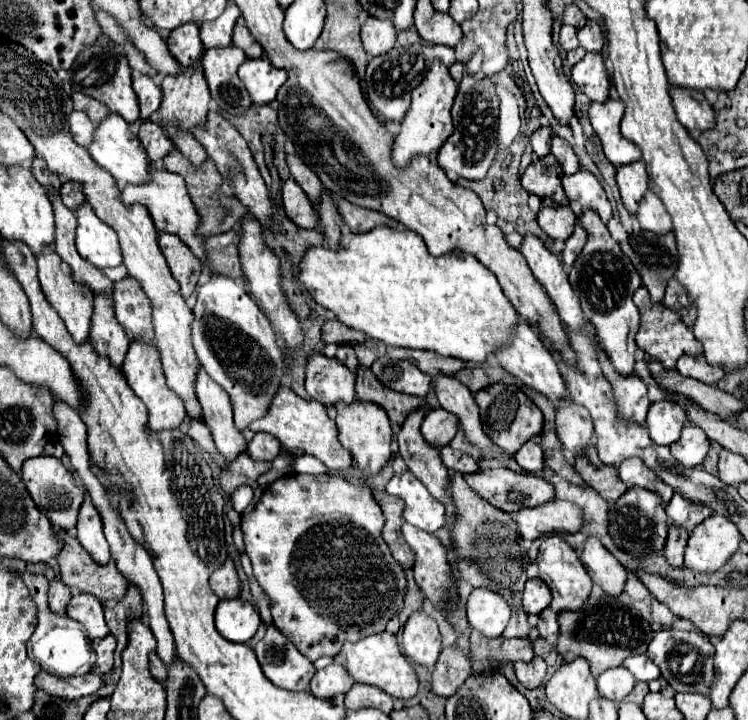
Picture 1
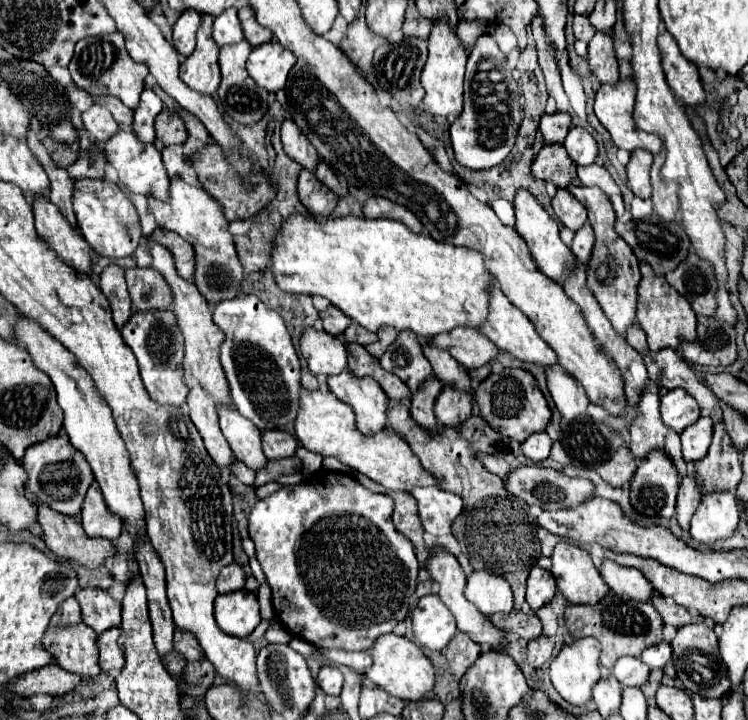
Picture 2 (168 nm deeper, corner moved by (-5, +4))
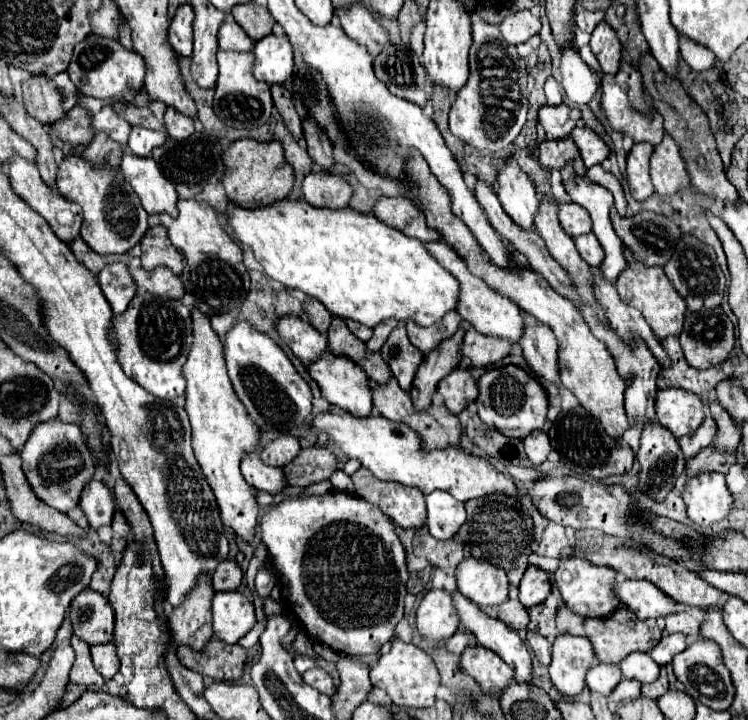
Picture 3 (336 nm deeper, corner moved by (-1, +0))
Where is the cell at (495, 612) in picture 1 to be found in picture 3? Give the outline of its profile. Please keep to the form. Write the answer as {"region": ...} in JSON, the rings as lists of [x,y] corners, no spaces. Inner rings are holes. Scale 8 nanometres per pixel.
{"region":[[[463,558],[455,570],[457,588],[477,606],[497,606],[507,600],[509,580],[505,570],[479,558]]]}

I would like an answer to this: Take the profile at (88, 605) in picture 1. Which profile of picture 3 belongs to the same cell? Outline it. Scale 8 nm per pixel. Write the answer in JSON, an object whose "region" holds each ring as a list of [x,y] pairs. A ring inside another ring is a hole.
{"region":[[[83,590],[73,598],[69,622],[73,636],[91,646],[113,640],[113,608],[109,606],[109,600],[95,590]]]}

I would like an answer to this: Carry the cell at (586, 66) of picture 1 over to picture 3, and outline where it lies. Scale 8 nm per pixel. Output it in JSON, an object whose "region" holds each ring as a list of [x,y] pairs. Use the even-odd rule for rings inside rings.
{"region":[[[599,22],[593,30],[591,42],[589,42],[593,54],[597,56],[601,68],[605,74],[617,74],[619,60],[621,60],[621,42],[617,32],[607,24]]]}

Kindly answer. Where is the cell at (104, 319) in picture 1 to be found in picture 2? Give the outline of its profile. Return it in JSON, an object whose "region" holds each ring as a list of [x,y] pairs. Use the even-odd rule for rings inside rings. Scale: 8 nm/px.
{"region":[[[107,266],[101,272],[99,282],[97,282],[99,290],[109,300],[109,306],[113,312],[113,322],[115,322],[117,330],[121,330],[127,324],[127,320],[133,316],[133,308],[131,308],[131,300],[129,300],[123,272],[125,270],[119,266]]]}

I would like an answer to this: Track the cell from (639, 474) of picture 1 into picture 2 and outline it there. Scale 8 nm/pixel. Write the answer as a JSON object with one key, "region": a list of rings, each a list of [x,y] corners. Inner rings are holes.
{"region":[[[649,382],[649,388],[645,388],[645,396],[637,402],[641,420],[633,424],[631,428],[631,440],[629,450],[635,456],[637,462],[641,462],[651,450],[669,450],[671,448],[671,462],[679,474],[679,478],[685,478],[689,472],[685,468],[685,460],[681,456],[681,444],[679,434],[669,432],[665,424],[661,424],[659,416],[659,386],[657,382]]]}

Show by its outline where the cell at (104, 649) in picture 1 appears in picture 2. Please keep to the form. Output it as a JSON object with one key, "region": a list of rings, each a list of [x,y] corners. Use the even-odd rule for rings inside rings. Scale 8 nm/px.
{"region":[[[113,628],[113,630],[103,632],[97,640],[97,644],[99,644],[99,666],[103,672],[121,670],[125,666],[125,652],[119,646],[119,636],[121,636],[121,630]]]}

